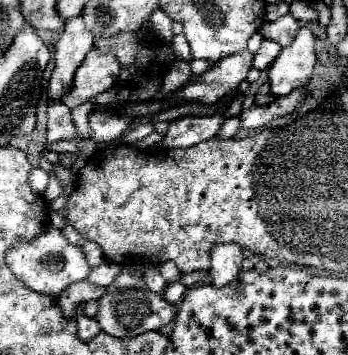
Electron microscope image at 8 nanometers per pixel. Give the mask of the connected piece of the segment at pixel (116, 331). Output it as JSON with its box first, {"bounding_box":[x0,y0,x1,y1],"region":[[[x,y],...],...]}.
{"bounding_box":[96,271,176,337],"region":[[[122,271],[118,275],[118,279],[114,279],[114,283],[106,289],[106,293],[98,299],[100,309],[98,309],[98,317],[96,321],[100,323],[102,331],[112,335],[112,337],[136,337],[148,331],[158,331],[160,327],[168,325],[174,317],[176,317],[176,305],[168,303],[162,295],[152,293],[146,283],[132,275],[130,271]]]}

